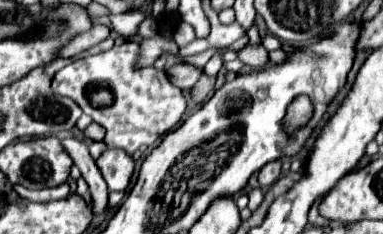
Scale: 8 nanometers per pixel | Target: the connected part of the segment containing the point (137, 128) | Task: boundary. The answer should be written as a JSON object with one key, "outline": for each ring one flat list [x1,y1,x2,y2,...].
{"outline":[[124,41,122,45,114,45,110,51,74,59,56,73,52,83,58,95,74,99,86,115,106,129,106,147,124,149,128,155,134,155,142,145,152,147,182,119,186,109,182,91,170,83,166,73,154,67,134,69,138,51,138,43]]}

